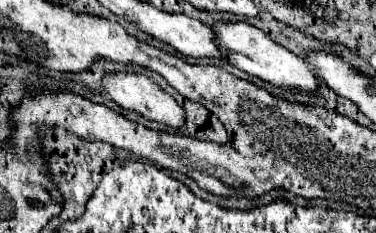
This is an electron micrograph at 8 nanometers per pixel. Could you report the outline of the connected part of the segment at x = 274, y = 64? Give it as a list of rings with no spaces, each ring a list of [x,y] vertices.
[[[216,22],[210,28],[216,34],[216,42],[220,42],[220,50],[224,50],[224,54],[228,54],[228,60],[232,66],[248,72],[250,76],[266,80],[274,86],[300,88],[300,90],[310,90],[310,92],[314,92],[318,88],[316,76],[302,62],[302,58],[298,58],[296,54],[292,54],[284,46],[276,44],[262,30],[258,30],[246,22]]]

